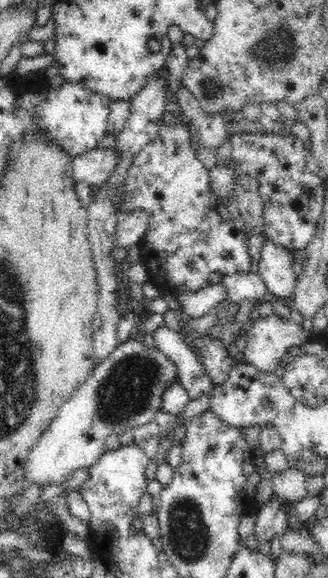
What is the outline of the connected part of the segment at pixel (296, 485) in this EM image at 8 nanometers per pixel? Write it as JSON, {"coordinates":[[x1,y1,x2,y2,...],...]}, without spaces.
{"coordinates":[[289,467,272,474,273,490,280,500,294,503,308,496,306,474,298,468]]}

